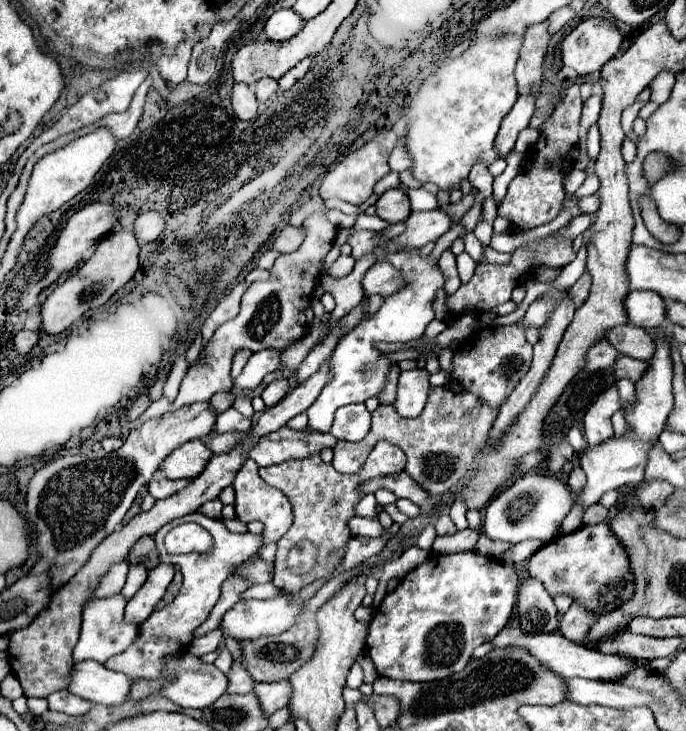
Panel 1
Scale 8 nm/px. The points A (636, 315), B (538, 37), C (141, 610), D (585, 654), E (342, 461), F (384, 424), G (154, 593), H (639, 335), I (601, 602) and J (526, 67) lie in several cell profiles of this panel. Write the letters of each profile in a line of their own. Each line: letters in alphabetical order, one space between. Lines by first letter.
A
B J
C G
D
E F
H
I

